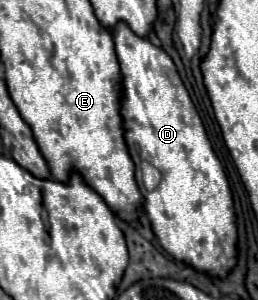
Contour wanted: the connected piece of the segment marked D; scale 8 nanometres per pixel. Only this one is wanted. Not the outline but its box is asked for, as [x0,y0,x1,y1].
[112,22,236,276]

